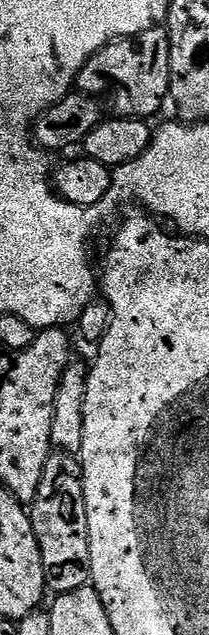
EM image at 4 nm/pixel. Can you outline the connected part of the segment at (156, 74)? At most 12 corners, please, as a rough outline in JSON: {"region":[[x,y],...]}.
{"region":[[150,28],[105,45],[82,95],[152,118],[171,90],[171,39]]}

